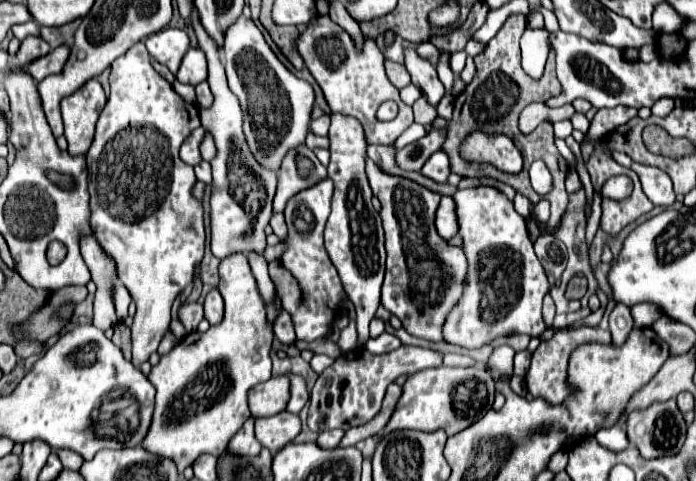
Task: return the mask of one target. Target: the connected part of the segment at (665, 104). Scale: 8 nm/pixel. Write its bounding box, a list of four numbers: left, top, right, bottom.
[652,97,674,117]

